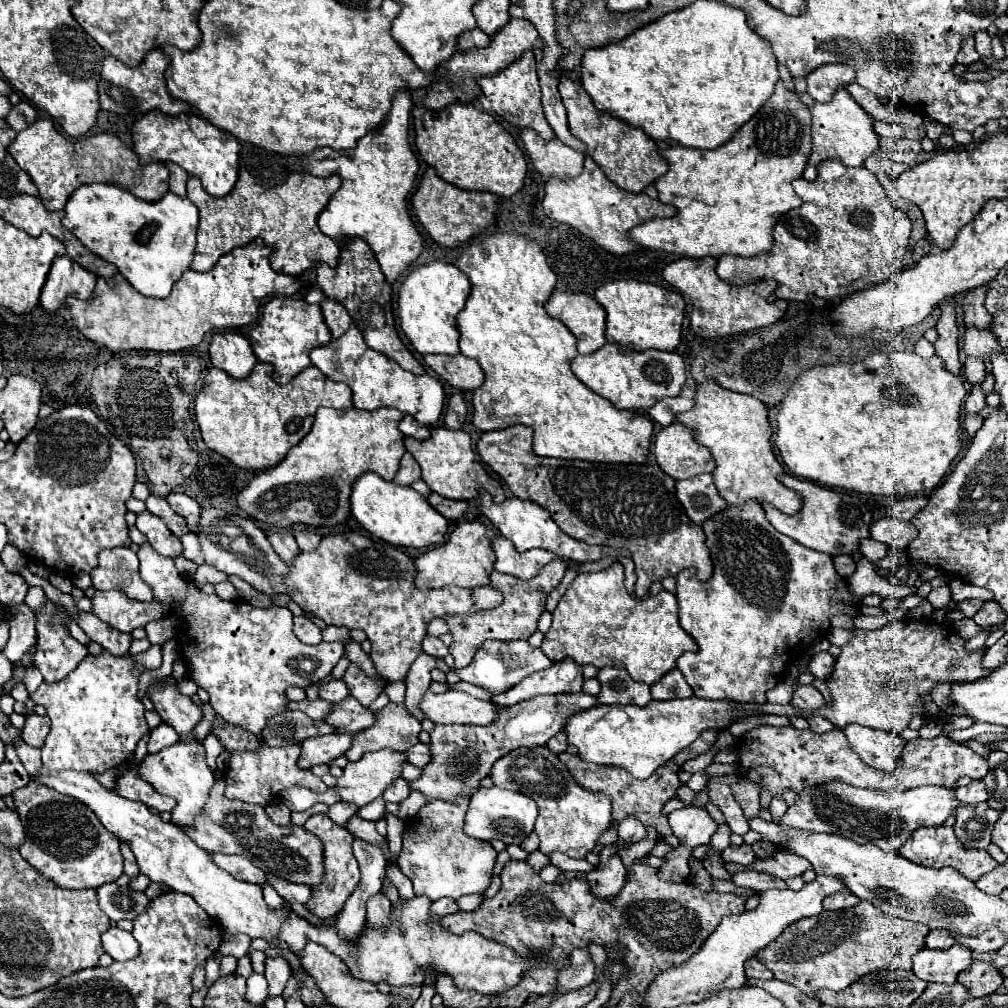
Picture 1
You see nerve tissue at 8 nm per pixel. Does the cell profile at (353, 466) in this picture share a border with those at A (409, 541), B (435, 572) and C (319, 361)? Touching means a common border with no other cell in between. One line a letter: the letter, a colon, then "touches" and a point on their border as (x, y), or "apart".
A: touches (355, 480)
B: apart
C: touches (379, 407)

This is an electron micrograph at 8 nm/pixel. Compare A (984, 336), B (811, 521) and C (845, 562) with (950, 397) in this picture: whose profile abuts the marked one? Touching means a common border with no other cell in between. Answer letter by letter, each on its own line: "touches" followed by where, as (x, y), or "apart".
A: apart
B: touches (807, 479)
C: apart

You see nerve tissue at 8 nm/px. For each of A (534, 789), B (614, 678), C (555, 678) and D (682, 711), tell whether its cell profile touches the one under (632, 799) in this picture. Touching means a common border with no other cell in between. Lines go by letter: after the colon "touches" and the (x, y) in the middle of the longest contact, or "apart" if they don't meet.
A: touches (586, 787)
B: apart
C: apart
D: touches (656, 769)

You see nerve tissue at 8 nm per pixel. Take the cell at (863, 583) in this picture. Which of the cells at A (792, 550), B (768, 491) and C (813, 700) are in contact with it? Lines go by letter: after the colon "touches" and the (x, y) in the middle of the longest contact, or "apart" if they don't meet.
A: touches (850, 591)
B: apart
C: apart

